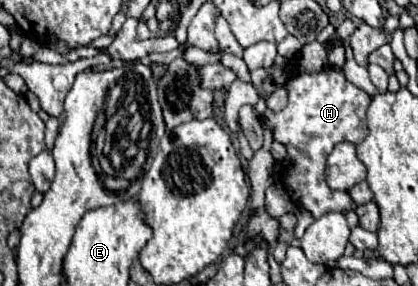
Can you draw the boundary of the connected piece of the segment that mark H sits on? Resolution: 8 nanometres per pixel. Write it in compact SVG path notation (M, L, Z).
M325 68L317 74L297 74L295 72L293 78L287 82L287 90L289 90L289 102L287 102L285 110L281 110L279 114L275 114L271 110L265 112L265 126L273 130L275 140L285 144L285 148L289 152L289 162L285 164L287 168L281 174L281 182L285 182L289 196L299 206L309 210L315 218L321 218L327 212L347 212L351 208L353 200L348 192L329 190L329 186L325 182L325 160L327 160L329 152L335 148L335 144L339 144L339 142L359 144L365 140L365 136L369 134L365 112L367 112L367 106L371 102L371 96L367 96L361 88L347 82L343 72L335 70L335 68Z

